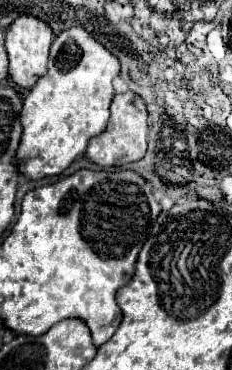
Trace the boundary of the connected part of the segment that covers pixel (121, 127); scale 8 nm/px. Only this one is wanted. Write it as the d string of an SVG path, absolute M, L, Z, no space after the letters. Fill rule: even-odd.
M132 91L120 93L110 105L110 121L106 129L90 139L86 147L86 157L100 167L122 167L126 163L140 161L146 153L146 133L148 133L148 111L138 95Z

